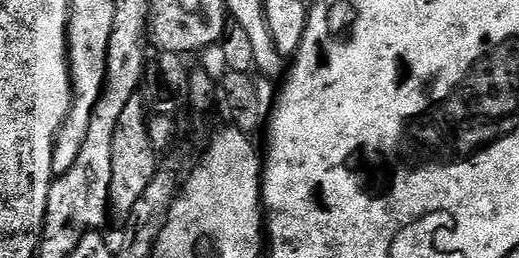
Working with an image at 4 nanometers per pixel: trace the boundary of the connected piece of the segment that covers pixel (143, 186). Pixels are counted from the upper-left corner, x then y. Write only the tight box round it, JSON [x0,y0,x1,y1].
[109,98,159,220]

